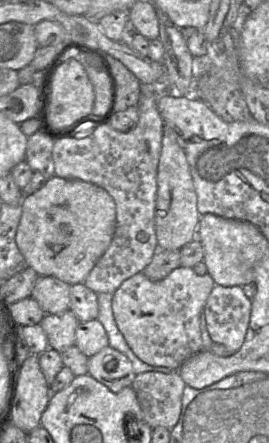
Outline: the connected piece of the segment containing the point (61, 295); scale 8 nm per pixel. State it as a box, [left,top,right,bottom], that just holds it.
[31,276,71,314]

